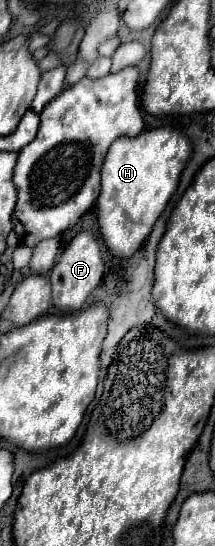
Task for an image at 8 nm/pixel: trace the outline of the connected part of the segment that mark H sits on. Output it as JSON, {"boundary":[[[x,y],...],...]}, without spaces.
{"boundary":[[[169,126],[143,130],[135,138],[119,138],[111,144],[101,168],[101,192],[95,206],[99,232],[113,256],[131,258],[151,234],[153,224],[177,190],[189,154],[189,138]]]}

